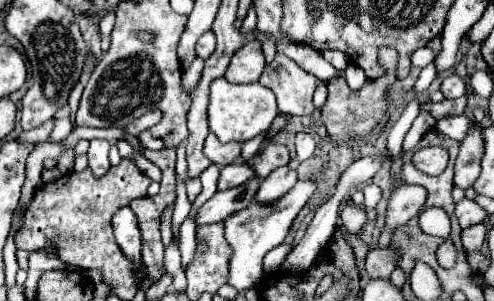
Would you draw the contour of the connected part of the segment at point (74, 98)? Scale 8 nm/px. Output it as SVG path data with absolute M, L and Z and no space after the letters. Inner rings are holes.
M77 81L77 85L73 87L69 96L69 100L68 100L71 110L72 110L71 122L72 122L73 128L76 127L75 116L79 107L79 102L80 102L81 95L83 92L83 87L85 87L85 85L83 85L83 81Z

